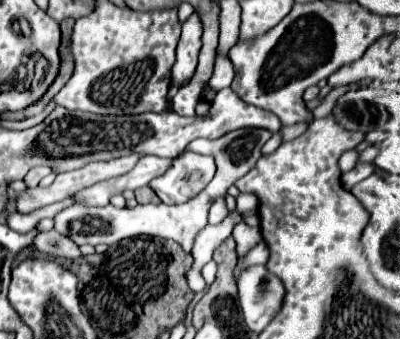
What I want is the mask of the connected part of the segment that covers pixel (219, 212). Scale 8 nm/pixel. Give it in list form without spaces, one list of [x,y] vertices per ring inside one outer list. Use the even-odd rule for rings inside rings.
[[[220,197],[220,199],[216,199],[216,201],[212,203],[212,207],[210,207],[210,217],[208,217],[208,223],[216,225],[216,223],[220,223],[226,215],[228,215],[226,203],[224,203],[224,197]]]

